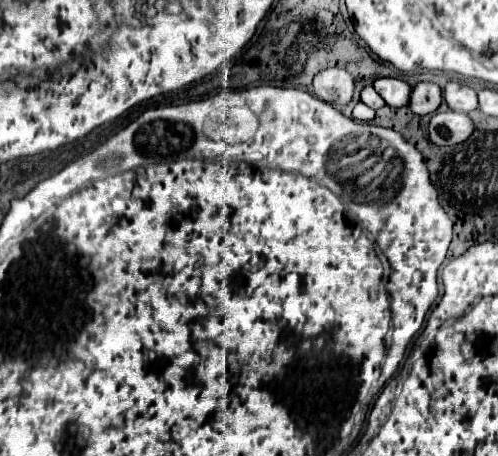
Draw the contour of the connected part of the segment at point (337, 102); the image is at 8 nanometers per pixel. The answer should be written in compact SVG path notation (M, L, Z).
M325 68L313 78L313 94L333 106L345 106L353 96L353 78L345 68Z

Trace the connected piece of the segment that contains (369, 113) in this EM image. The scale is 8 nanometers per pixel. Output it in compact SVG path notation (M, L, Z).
M357 102L357 106L353 108L353 118L359 122L369 122L373 120L373 116L375 116L375 110L371 110L369 106L363 106L361 102Z

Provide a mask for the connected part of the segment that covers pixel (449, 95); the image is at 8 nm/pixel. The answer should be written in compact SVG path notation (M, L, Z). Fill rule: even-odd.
M447 82L443 90L443 98L447 106L455 112L471 112L477 108L477 98L475 98L475 88L459 82Z

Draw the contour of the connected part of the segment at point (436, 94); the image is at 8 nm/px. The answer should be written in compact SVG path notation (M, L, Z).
M419 82L411 90L409 98L409 110L413 114L425 116L433 114L441 106L441 88L433 82Z

